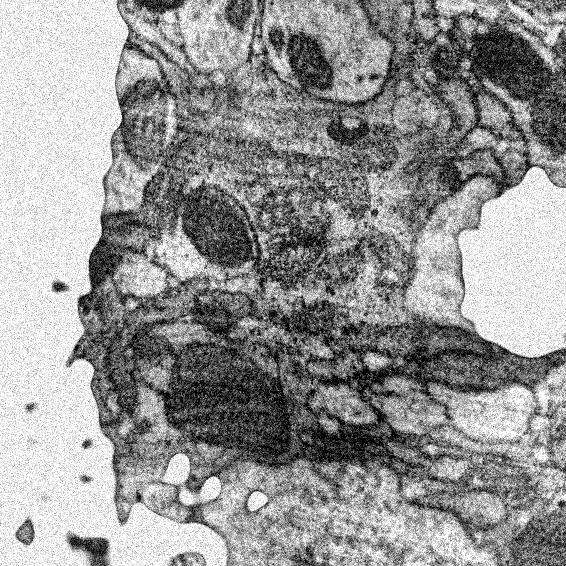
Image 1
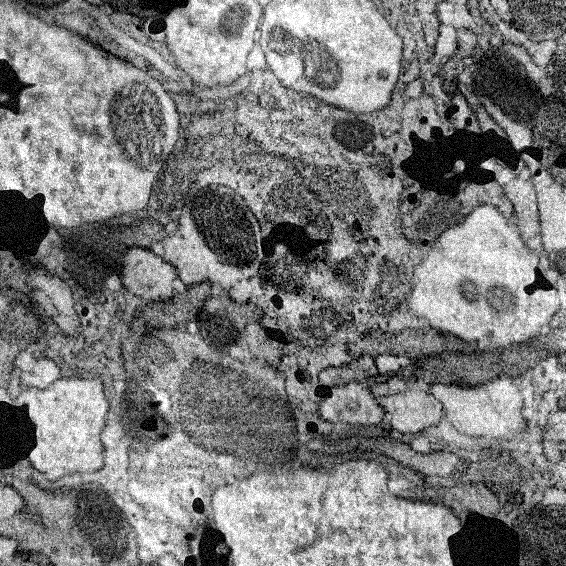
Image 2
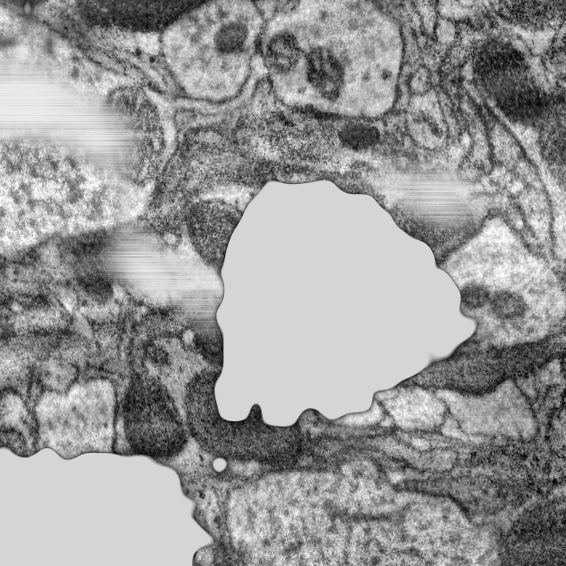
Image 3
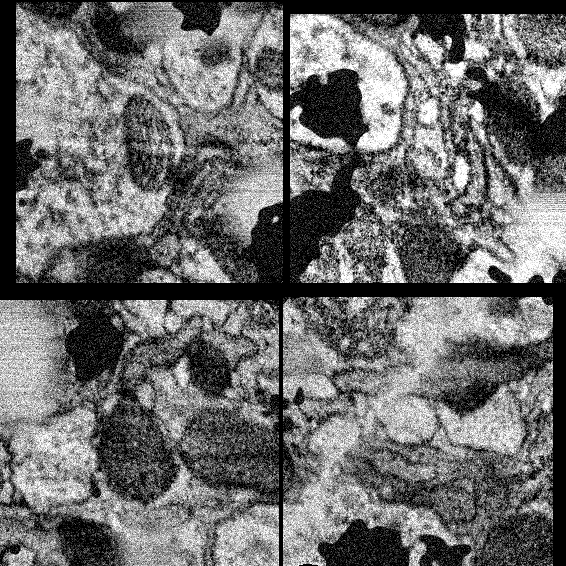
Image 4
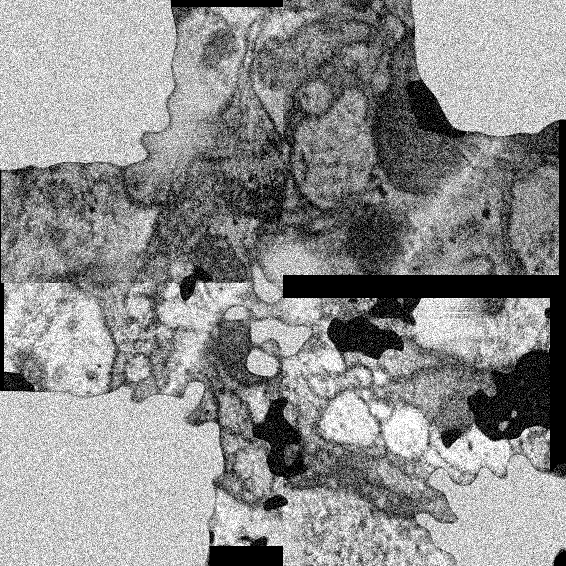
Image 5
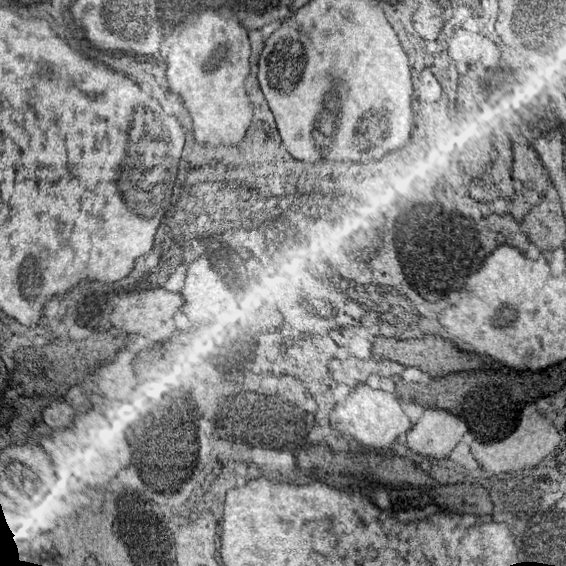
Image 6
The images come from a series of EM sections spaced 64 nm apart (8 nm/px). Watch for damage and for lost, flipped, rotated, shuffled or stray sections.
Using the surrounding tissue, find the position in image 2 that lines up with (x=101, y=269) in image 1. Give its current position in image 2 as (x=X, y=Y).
(x=102, y=260)

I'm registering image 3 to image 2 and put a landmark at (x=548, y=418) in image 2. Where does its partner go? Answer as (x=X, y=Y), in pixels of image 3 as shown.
(x=550, y=413)

